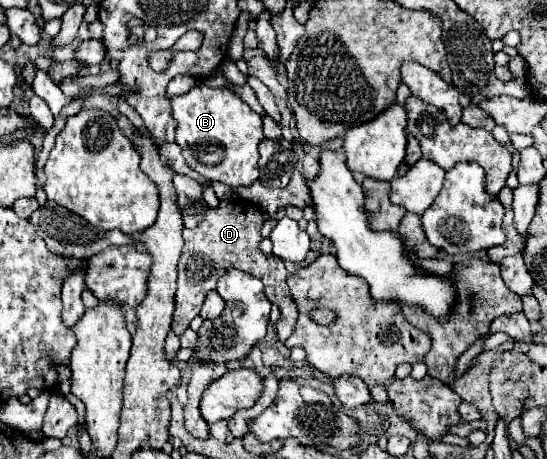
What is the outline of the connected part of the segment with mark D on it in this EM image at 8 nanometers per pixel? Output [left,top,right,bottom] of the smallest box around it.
[172,200,298,342]

